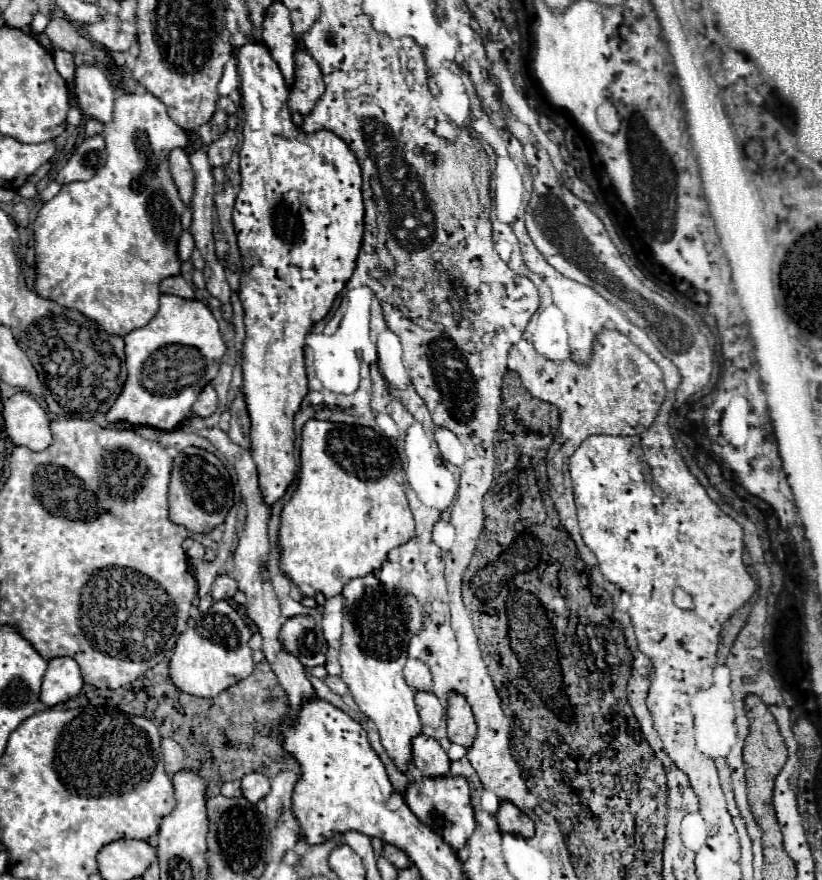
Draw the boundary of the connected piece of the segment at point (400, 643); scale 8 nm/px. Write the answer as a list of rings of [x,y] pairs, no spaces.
[[[371,574],[351,580],[343,596],[347,600],[341,638],[341,680],[347,684],[349,694],[359,710],[375,722],[381,744],[399,772],[407,772],[413,760],[411,740],[421,734],[421,718],[415,708],[413,690],[403,680],[403,664],[407,660],[407,644],[421,626],[421,608],[411,598],[411,608],[397,592],[387,592],[381,582]]]

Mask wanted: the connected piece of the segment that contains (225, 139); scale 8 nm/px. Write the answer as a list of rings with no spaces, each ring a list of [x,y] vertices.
[[[227,130],[219,140],[211,142],[207,148],[207,156],[209,156],[211,166],[227,166],[235,146],[237,146],[237,136],[233,130]]]

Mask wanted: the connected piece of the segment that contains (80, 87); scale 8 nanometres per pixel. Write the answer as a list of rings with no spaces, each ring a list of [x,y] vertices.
[[[79,64],[75,72],[75,94],[77,104],[85,116],[91,116],[103,124],[113,120],[113,106],[117,92],[111,88],[99,68],[87,68],[87,64]]]

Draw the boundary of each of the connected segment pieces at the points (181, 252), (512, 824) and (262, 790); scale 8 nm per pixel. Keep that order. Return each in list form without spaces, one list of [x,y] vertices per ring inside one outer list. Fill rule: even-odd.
[[[185,230],[185,232],[181,232],[181,236],[179,236],[179,242],[177,242],[177,256],[179,256],[179,260],[181,262],[185,262],[185,260],[189,260],[191,258],[191,250],[195,248],[195,244],[193,244],[193,240],[191,240],[191,234]]]
[[[511,802],[501,804],[497,822],[499,822],[501,832],[507,832],[507,834],[515,834],[515,836],[523,836],[523,838],[531,838],[535,834],[533,820],[527,814],[523,814],[519,808],[515,808],[515,804],[511,804]]]
[[[259,772],[247,774],[241,780],[241,790],[243,790],[243,796],[249,802],[255,804],[255,802],[259,802],[261,798],[265,798],[269,794],[269,778],[265,774],[259,774]]]

